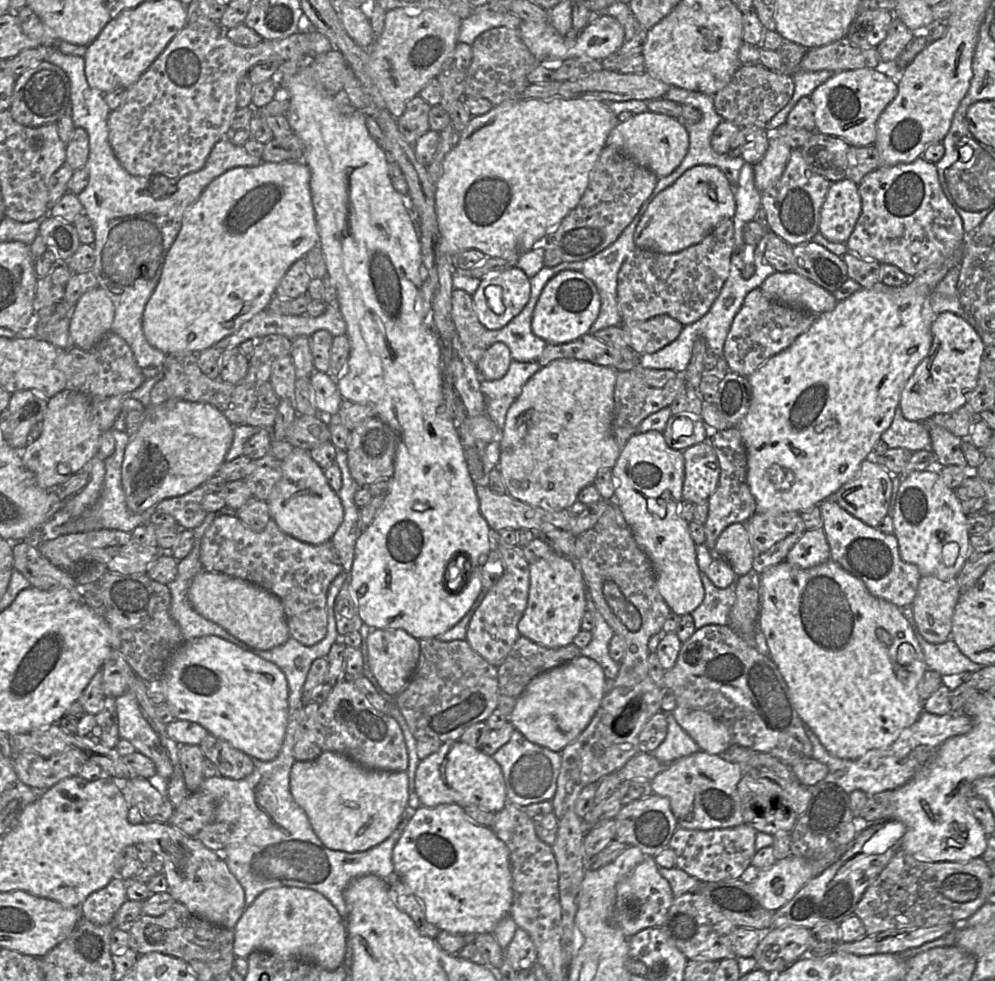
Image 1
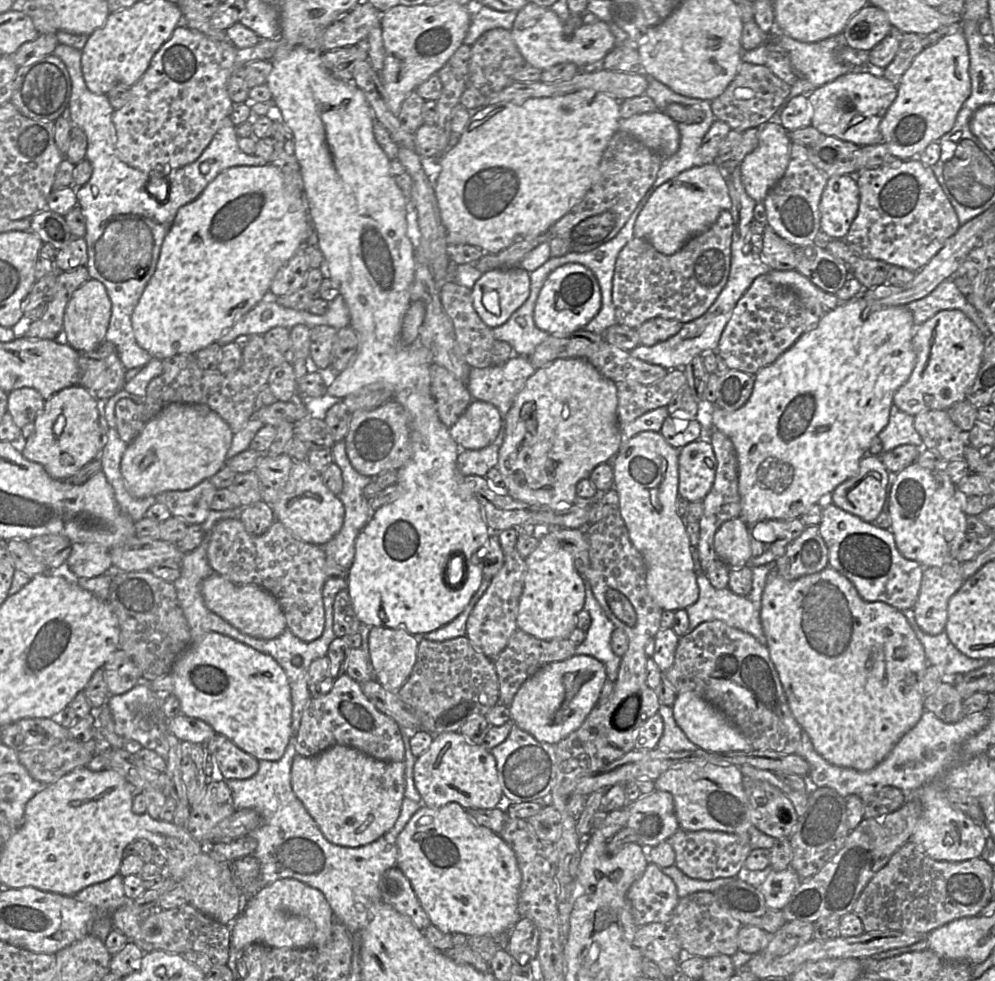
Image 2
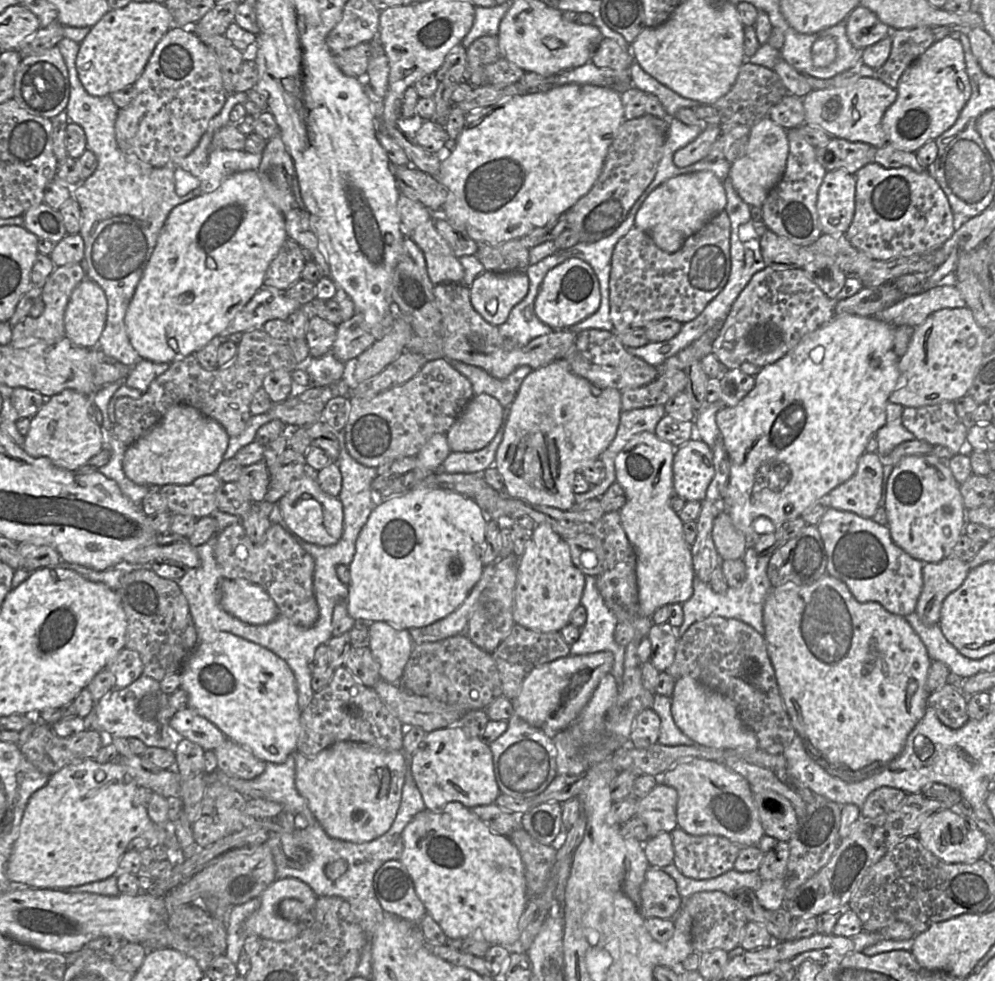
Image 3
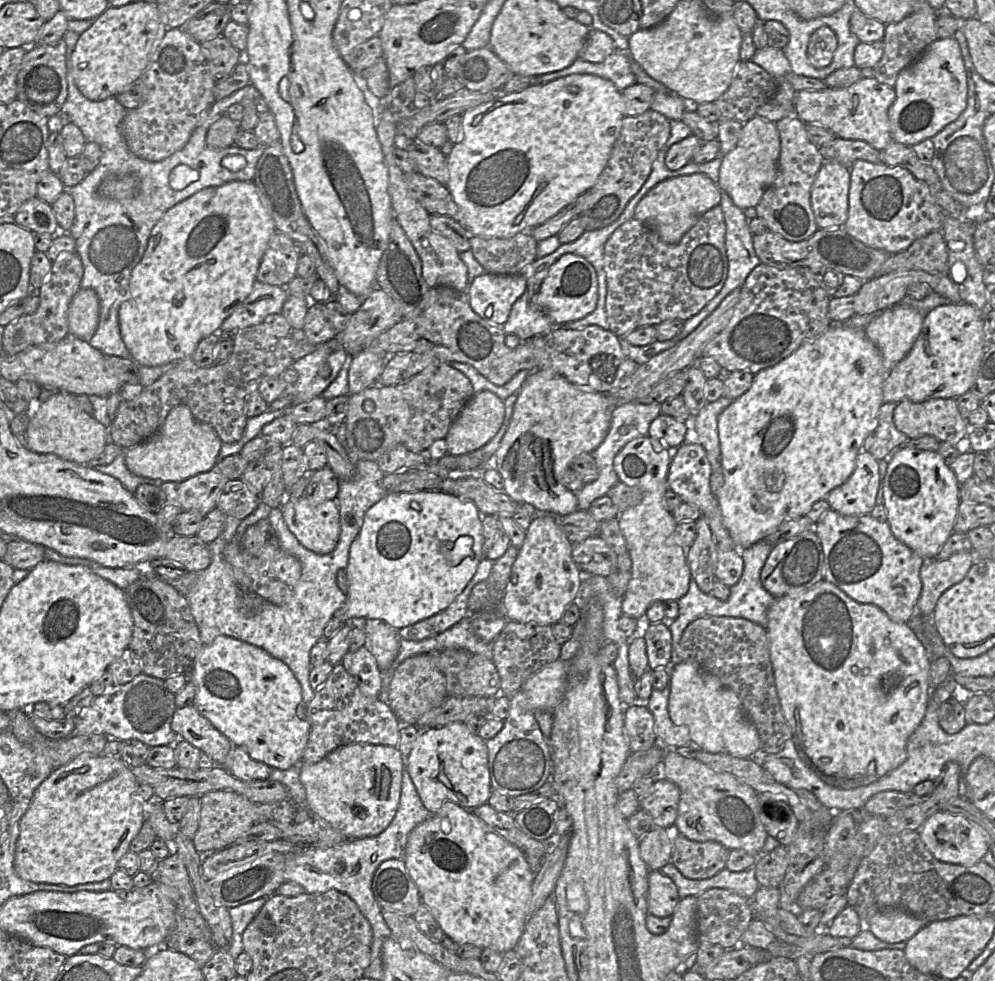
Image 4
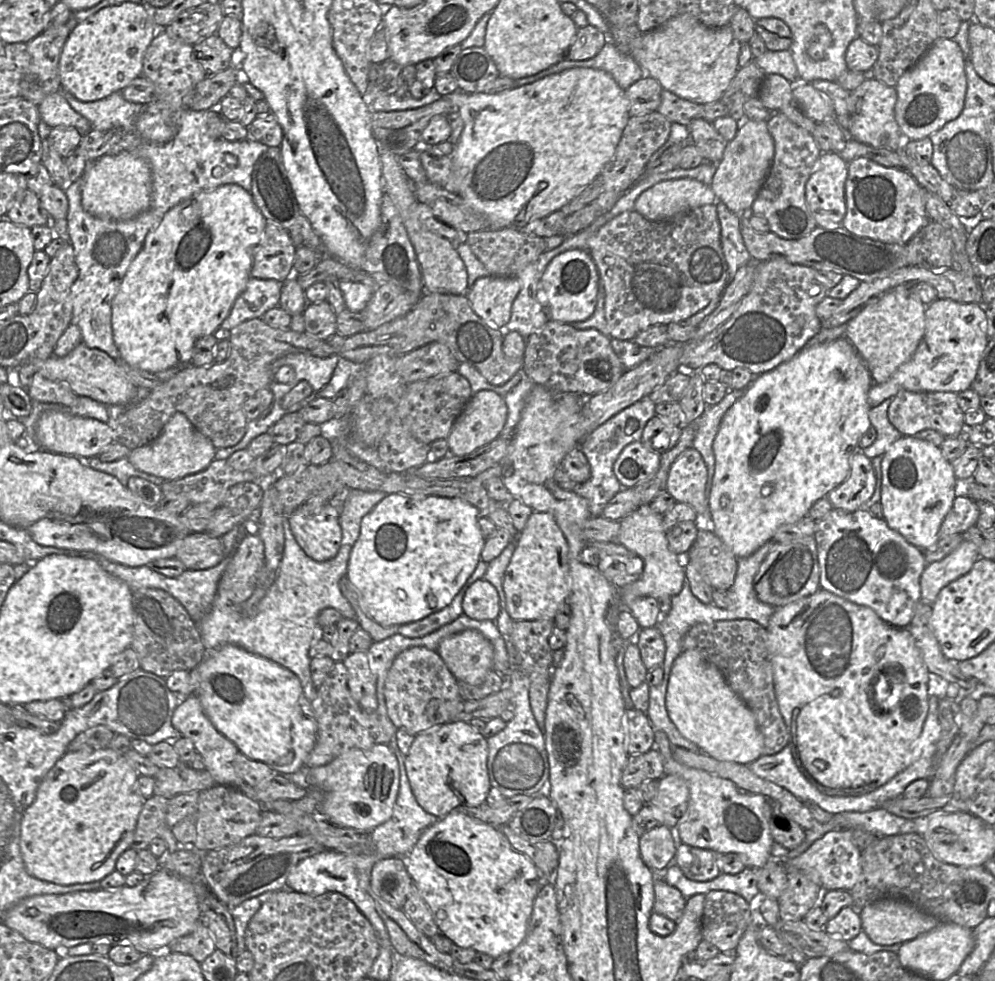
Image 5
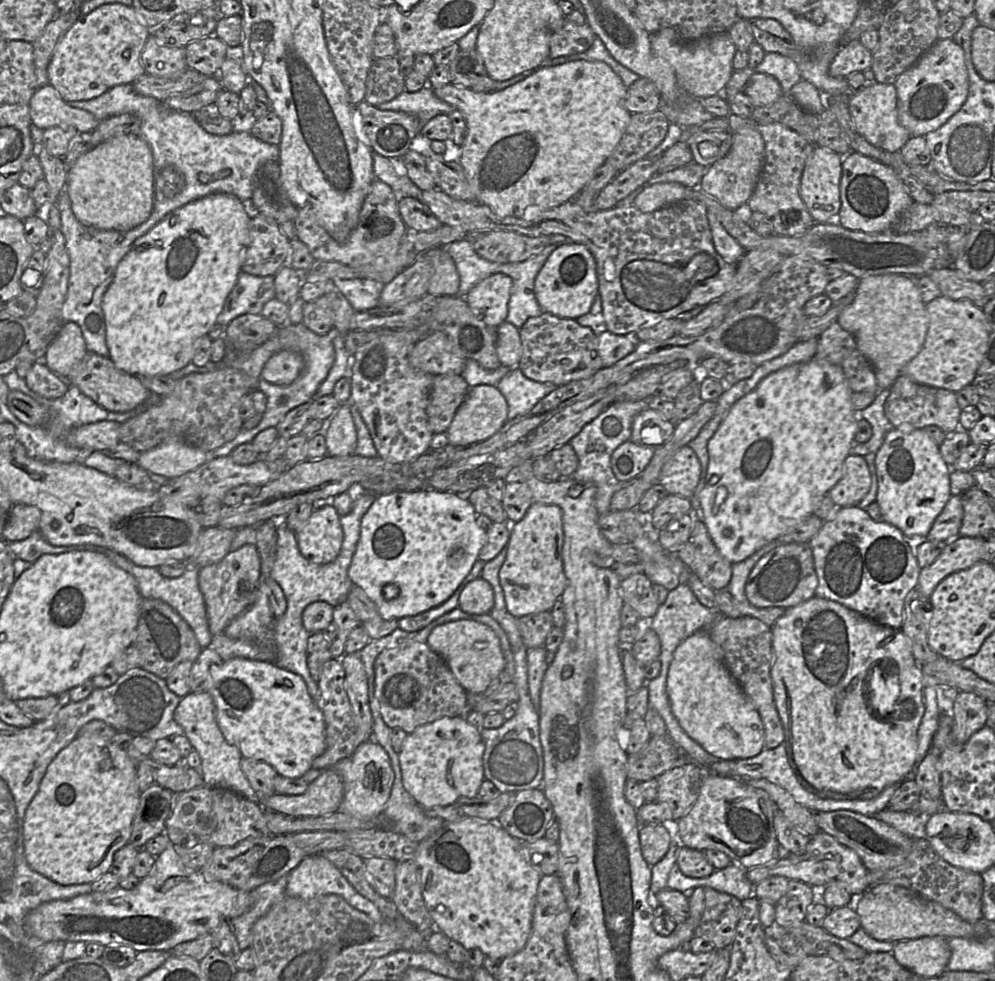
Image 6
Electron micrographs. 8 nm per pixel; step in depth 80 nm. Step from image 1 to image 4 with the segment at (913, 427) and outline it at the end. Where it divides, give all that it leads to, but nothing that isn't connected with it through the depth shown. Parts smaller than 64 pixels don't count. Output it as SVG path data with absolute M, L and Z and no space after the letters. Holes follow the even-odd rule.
M898 403L882 404L878 412L878 426L875 430L876 441L869 452L876 460L884 459L892 451L904 444L909 437L900 432L893 421L893 413Z

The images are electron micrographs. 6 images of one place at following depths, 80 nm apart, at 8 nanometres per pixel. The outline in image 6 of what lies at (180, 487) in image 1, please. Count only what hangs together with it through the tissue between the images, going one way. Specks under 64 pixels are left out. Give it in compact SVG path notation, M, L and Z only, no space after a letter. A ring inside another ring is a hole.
M167 439L141 452L136 463L148 472L170 479L198 468L211 458L212 453L188 446L180 439Z

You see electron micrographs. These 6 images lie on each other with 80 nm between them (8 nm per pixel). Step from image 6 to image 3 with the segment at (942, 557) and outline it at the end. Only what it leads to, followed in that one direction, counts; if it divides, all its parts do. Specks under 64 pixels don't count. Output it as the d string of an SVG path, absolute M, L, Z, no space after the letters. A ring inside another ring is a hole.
M945 558L938 563L923 563L923 588L915 613L924 624L939 623L943 601L963 584L970 570L968 562L956 558Z

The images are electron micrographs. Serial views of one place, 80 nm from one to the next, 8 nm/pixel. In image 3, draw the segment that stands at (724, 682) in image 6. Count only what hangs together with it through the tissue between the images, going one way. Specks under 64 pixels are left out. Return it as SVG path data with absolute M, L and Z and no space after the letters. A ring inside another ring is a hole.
M682 677L675 681L671 715L681 732L702 746L714 749L758 748L755 733L742 722L733 701L691 677Z

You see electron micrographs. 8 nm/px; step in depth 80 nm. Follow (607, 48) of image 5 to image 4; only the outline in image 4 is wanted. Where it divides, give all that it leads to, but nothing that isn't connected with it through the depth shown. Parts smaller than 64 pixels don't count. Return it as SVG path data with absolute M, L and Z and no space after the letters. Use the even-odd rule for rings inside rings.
M615 49L603 62L593 63L576 59L570 66L562 70L534 76L533 84L542 84L571 74L592 74L611 81L619 91L623 91L636 83L631 70L628 51Z

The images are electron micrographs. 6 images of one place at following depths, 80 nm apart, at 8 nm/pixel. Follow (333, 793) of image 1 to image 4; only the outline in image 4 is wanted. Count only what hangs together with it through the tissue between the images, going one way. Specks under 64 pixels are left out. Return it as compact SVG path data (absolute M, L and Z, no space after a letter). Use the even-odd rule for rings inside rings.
M344 745L316 763L301 761L300 765L307 805L347 839L377 836L394 819L400 802L403 768L402 754L397 747Z

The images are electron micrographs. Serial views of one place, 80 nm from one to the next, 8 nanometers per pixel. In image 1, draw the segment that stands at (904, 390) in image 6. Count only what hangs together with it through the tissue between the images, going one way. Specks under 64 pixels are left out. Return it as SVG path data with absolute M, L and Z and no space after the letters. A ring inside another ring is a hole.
M931 417L921 422L924 423L929 433L929 436L932 442L932 451L936 453L936 455L938 456L938 461L940 465L945 466L945 467L949 465L956 465L963 469L966 469L966 471L968 472L972 470L976 470L976 469L970 469L968 466L967 460L961 449L962 439L960 437L957 437L951 432L949 432L948 430L946 430L945 428L934 424L931 420Z

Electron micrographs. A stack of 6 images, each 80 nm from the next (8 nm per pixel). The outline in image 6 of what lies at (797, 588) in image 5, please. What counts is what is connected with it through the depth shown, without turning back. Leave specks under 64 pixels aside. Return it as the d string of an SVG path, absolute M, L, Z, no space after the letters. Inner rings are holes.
M809 543L781 544L764 555L753 567L745 585L749 602L758 608L799 605L815 596L818 577Z

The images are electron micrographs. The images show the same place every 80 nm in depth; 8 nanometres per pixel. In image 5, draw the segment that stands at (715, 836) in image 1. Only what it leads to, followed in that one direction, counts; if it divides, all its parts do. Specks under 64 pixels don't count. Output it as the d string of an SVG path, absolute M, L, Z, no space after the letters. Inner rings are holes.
M681 843L677 846L674 862L690 880L706 881L719 875L717 852Z

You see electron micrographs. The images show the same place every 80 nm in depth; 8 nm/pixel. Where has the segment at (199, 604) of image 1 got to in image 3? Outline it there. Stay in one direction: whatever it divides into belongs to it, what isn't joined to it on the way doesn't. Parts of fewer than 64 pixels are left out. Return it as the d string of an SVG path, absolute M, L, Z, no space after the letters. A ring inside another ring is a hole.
M223 579L220 583L220 603L225 611L247 624L267 624L280 615L270 595L246 579Z

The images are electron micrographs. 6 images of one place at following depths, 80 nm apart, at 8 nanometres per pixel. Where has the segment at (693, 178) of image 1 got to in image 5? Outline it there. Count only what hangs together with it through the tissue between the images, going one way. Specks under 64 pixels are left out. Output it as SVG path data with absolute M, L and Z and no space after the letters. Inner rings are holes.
M690 178L659 182L637 198L634 210L650 221L666 221L696 207L715 204L709 185Z

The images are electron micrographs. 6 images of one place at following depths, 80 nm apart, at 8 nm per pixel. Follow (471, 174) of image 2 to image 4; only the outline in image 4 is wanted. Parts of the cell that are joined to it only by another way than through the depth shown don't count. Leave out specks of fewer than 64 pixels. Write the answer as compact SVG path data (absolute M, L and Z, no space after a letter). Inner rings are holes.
M571 74L505 94L462 114L459 142L446 157L446 187L457 206L456 221L471 236L511 238L543 224L591 189L603 172L625 115L622 92L604 78Z

